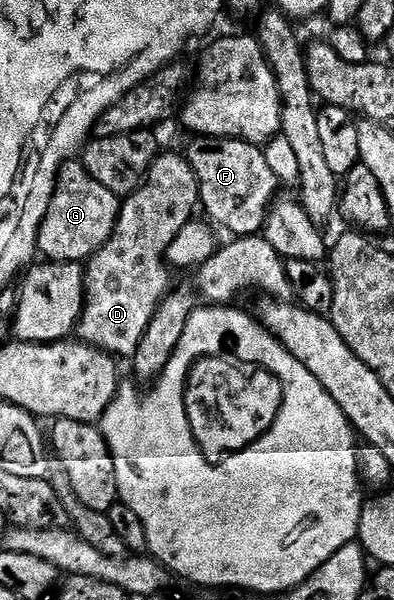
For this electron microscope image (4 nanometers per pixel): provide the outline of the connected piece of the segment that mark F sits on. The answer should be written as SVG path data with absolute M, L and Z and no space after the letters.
M197 138L187 151L187 159L201 186L200 207L221 228L234 237L262 231L267 209L274 203L273 191L279 188L267 166L264 151L256 144L232 138Z

